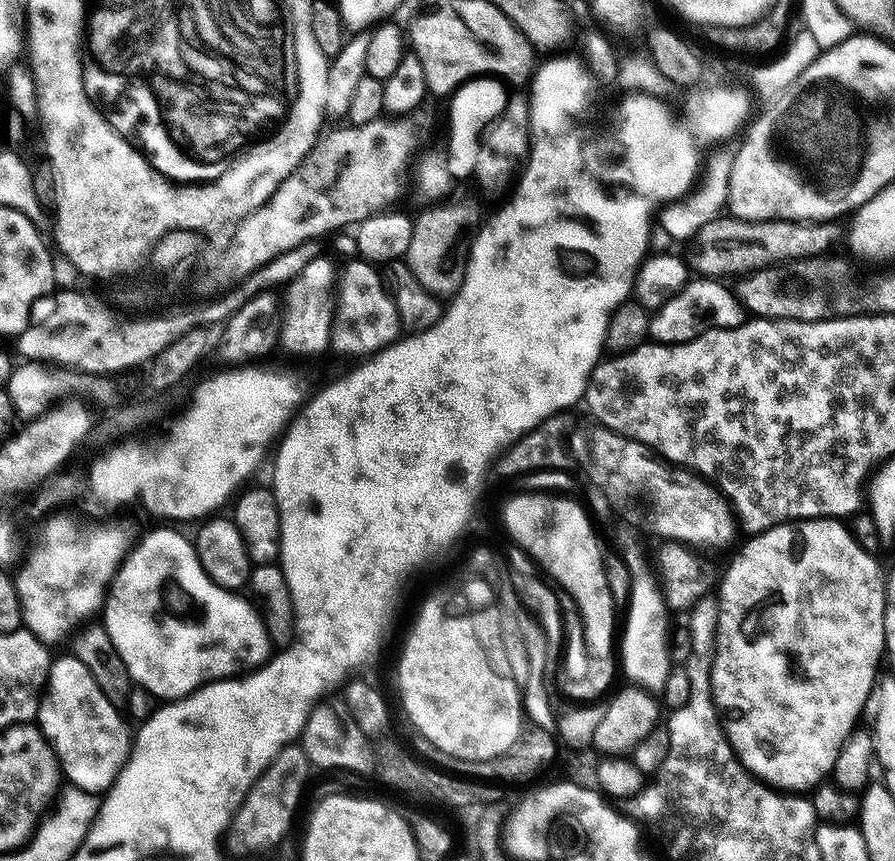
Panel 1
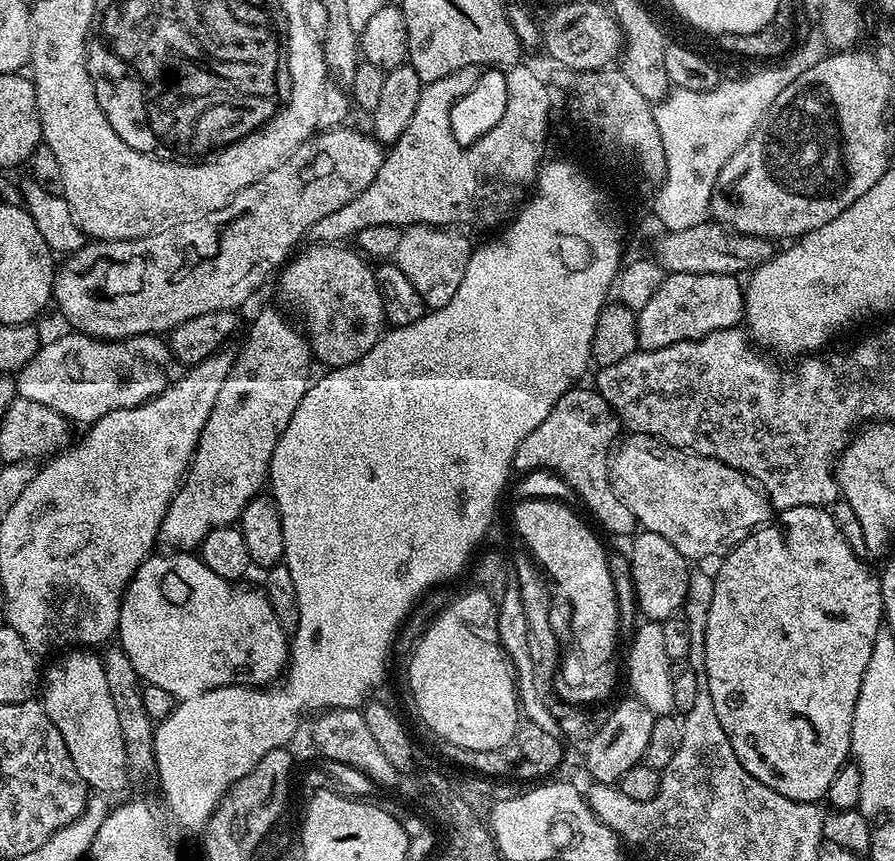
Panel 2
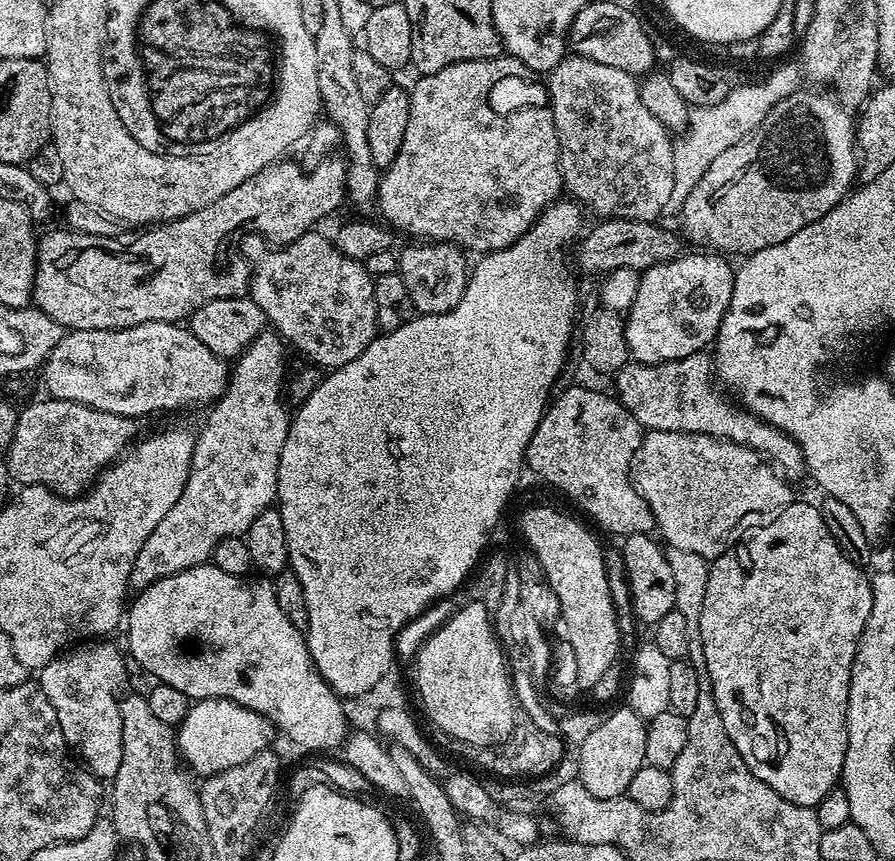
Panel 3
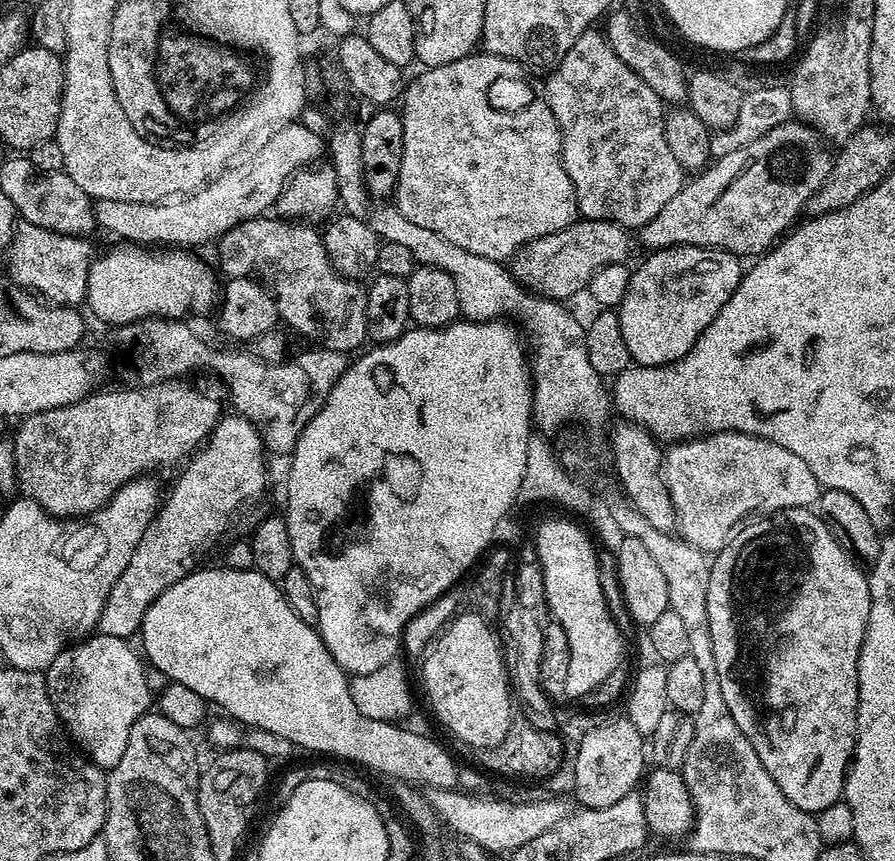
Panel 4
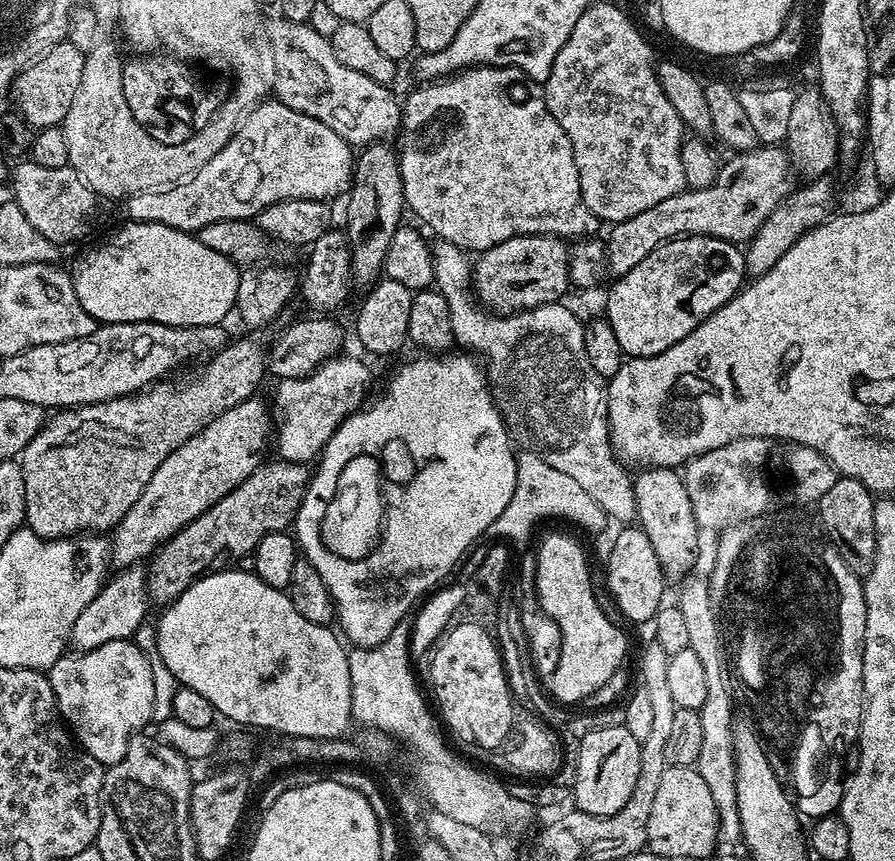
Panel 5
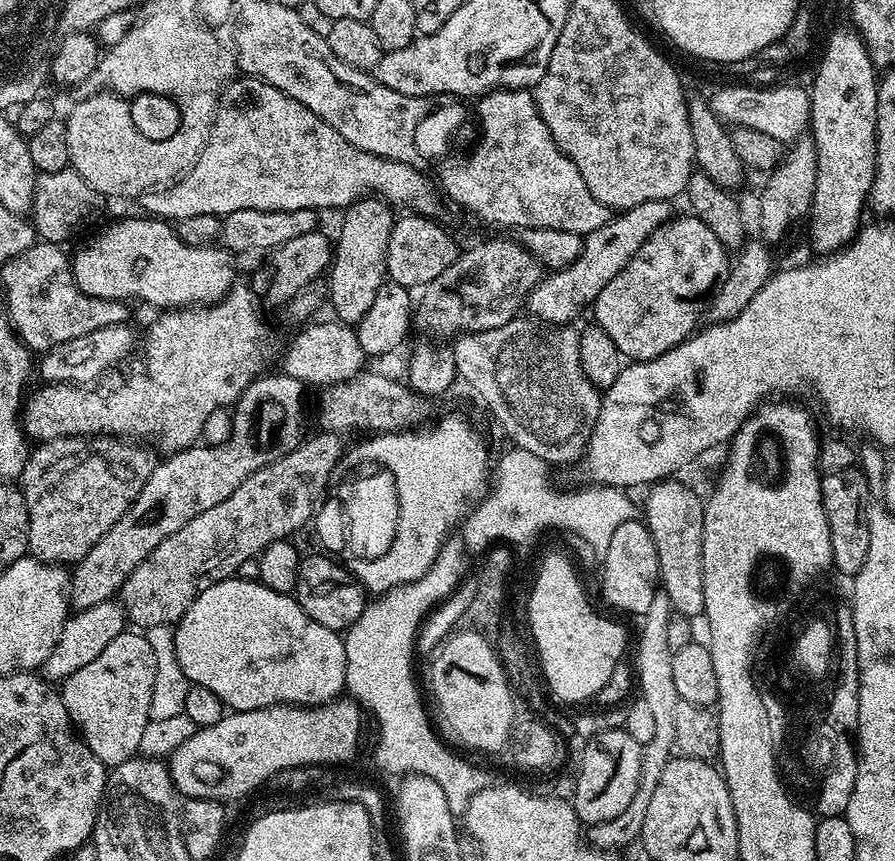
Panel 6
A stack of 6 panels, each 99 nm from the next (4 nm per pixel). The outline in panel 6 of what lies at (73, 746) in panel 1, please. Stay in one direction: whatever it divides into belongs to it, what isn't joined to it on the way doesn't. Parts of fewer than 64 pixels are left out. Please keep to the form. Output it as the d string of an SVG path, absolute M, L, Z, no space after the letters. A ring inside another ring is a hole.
M126 630L94 662L64 677L59 693L68 716L75 731L104 765L121 764L139 753L139 742L149 721L155 670L154 652L146 636Z

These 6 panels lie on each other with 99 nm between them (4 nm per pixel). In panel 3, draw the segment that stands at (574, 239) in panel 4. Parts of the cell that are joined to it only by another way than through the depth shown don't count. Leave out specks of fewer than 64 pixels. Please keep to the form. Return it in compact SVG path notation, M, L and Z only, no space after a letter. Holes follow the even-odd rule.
M604 218L592 229L585 231L579 237L580 268L584 272L600 272L607 274L619 268L633 268L634 271L645 272L650 266L673 260L681 255L681 237L659 228L659 223L650 220L617 220ZM588 232L588 233L587 233ZM680 239L680 240L679 240Z

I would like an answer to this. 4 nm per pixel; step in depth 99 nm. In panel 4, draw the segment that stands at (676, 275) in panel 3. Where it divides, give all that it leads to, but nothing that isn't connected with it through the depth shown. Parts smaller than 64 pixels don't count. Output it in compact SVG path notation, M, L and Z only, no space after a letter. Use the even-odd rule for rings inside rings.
M675 244L672 248L662 248L648 254L648 257L637 268L634 268L626 294L620 299L618 305L620 321L622 322L622 338L626 338L626 350L630 350L633 361L637 365L658 366L659 364L673 364L676 360L681 360L692 349L694 342L702 334L702 330L706 330L706 326L710 326L710 322L714 322L718 310L722 310L722 306L726 306L726 302L730 302L734 290L740 285L742 275L740 264L742 264L741 257L732 252L727 252L721 248L703 248L693 244Z

